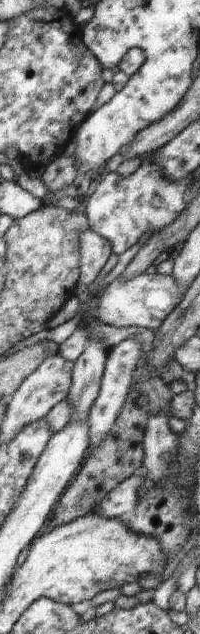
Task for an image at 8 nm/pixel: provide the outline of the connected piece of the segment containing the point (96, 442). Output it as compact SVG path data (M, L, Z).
M129 338L111 347L107 361L104 365L104 374L102 375L102 385L99 390L97 399L93 402L90 414L87 417L89 424L90 447L92 452L102 444L104 437L113 427L115 418L121 411L126 395L129 393L130 387L134 381L134 371L140 357L144 354L141 349L141 343L135 338Z

